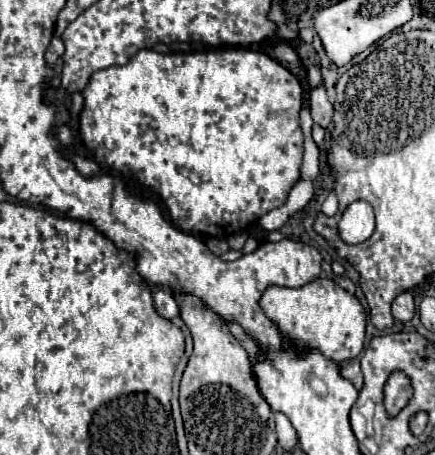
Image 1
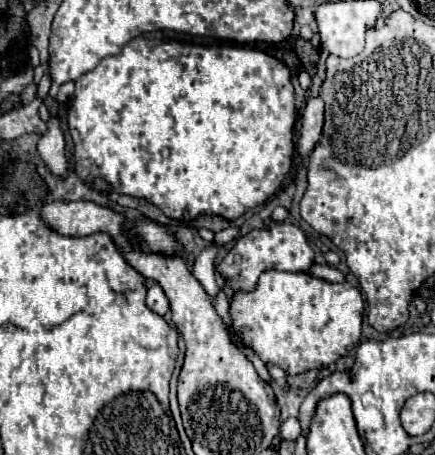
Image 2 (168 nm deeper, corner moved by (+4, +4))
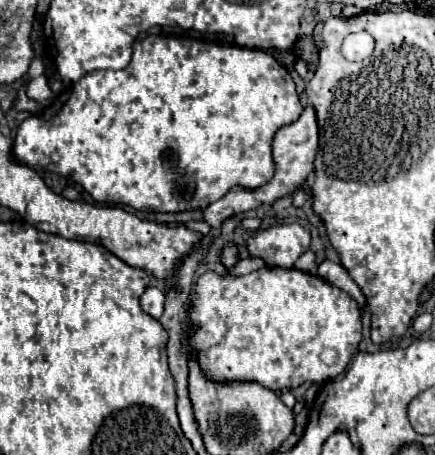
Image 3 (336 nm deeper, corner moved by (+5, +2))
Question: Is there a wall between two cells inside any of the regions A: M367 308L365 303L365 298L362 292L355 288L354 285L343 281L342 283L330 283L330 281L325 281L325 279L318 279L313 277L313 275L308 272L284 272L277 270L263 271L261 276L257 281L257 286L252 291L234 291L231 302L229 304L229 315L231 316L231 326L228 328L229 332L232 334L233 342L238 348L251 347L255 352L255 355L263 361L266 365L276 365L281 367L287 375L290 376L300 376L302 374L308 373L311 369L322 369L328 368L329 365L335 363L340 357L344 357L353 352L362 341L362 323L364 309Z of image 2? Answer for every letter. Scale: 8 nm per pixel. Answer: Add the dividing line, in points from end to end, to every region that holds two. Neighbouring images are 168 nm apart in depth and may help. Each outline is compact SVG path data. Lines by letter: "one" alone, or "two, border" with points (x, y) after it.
A: one

